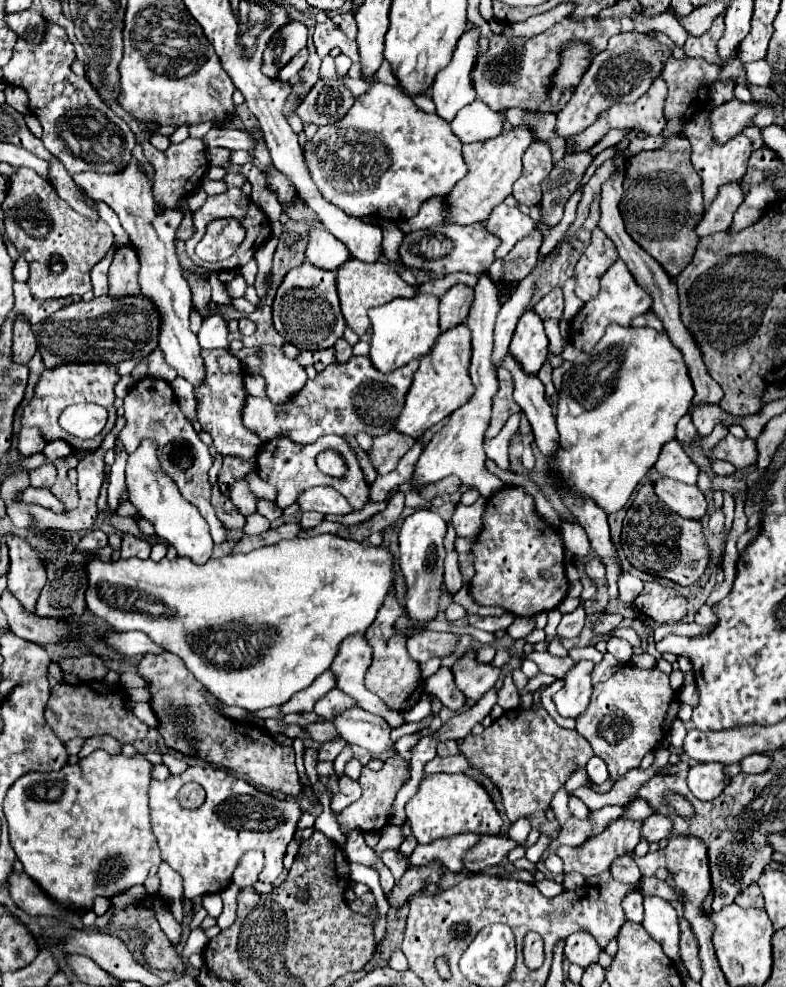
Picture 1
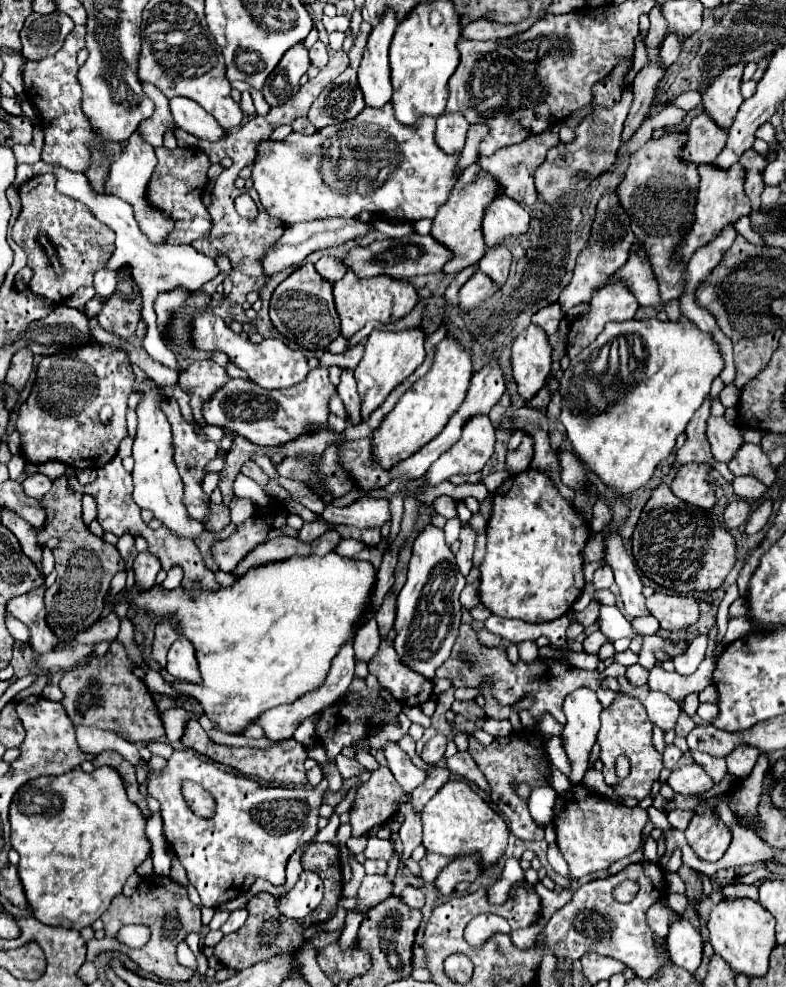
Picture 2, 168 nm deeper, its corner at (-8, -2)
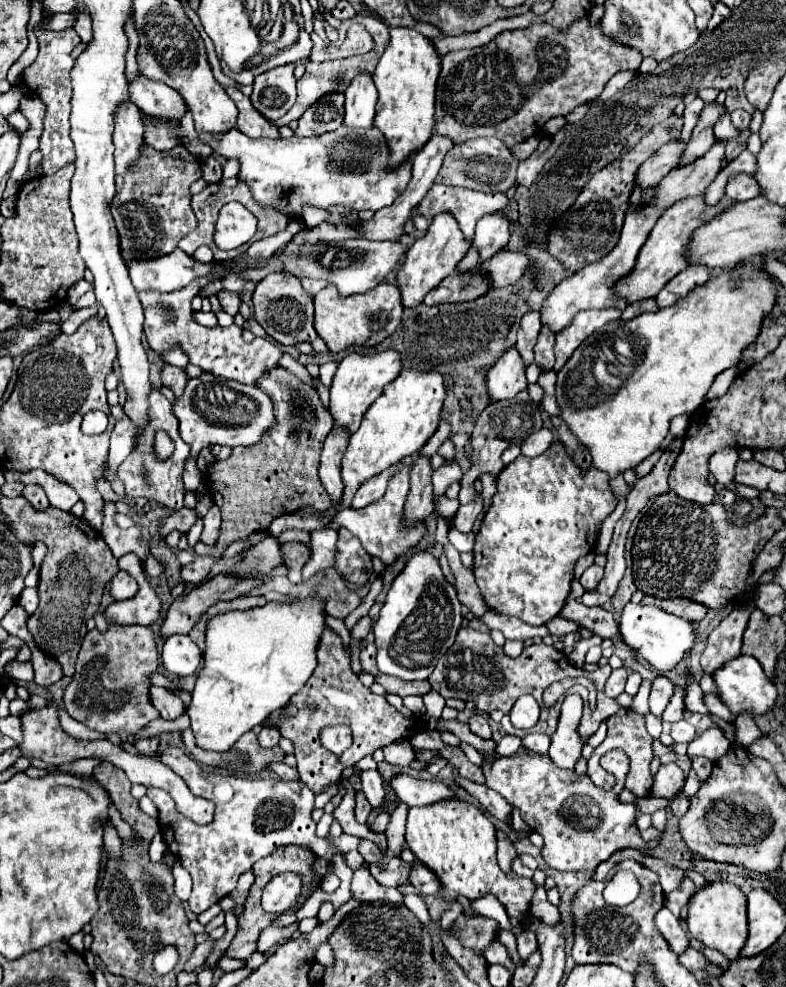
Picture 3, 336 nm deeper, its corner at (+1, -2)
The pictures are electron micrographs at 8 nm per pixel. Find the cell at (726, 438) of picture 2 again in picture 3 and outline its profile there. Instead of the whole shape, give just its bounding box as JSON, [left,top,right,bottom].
[708,448,739,486]

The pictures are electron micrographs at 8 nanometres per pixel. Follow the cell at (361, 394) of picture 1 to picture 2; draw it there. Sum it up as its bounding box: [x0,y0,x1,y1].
[203,368,337,446]

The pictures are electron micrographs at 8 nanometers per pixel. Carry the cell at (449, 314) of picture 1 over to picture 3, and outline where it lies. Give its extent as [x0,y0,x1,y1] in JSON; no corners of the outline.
[480,252,532,288]

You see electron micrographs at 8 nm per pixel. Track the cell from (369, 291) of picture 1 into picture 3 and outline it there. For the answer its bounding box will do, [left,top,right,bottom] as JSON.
[314,282,402,354]

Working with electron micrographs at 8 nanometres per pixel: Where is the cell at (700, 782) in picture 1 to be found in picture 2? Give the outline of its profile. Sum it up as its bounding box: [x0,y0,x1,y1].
[667,764,713,796]

